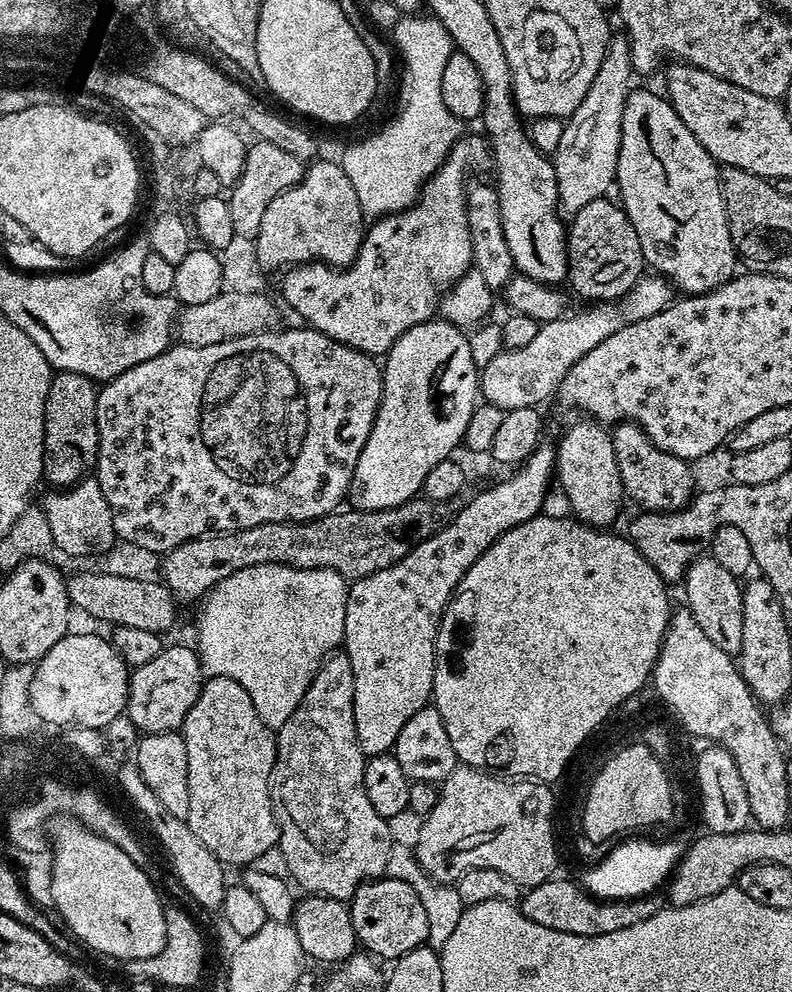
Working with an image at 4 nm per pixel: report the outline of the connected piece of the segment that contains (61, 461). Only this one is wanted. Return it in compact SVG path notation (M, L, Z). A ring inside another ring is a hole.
M56 372L50 382L44 407L44 475L56 490L76 485L95 465L98 450L96 425L97 381L73 372Z

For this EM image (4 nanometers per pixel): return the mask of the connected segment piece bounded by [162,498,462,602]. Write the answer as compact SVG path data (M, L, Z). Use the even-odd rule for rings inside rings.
M413 498L377 512L358 512L355 510L337 510L321 520L309 520L302 524L263 524L247 528L241 532L227 534L209 534L196 540L187 540L178 547L171 548L162 556L162 583L176 597L177 601L199 601L206 596L209 589L230 574L254 564L289 564L292 568L330 568L345 576L349 581L360 580L363 576L374 574L378 570L386 570L386 566L394 566L416 544L430 538L442 526L446 526L462 507L459 499L425 500Z

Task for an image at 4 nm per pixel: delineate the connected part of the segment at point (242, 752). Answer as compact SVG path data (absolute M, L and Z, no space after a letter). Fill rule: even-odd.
M208 676L204 681L204 685L200 687L198 702L194 702L194 706L190 706L190 710L186 714L182 735L186 742L186 766L190 778L190 810L186 817L190 830L194 830L194 834L198 834L202 846L206 846L206 850L214 853L220 859L221 864L225 866L231 866L231 864L255 865L271 848L273 851L277 847L280 839L280 827L276 825L276 816L272 812L271 783L272 767L276 761L276 732L268 728L266 722L262 722L258 710L254 710L254 702L250 702L250 694L246 694L246 690L242 690L242 686L238 686L238 682L221 676Z

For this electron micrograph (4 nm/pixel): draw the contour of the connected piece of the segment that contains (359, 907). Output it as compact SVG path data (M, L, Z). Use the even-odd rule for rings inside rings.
M388 875L369 880L353 894L350 907L359 947L381 961L394 962L398 957L410 954L410 950L428 943L425 907L414 887L405 880Z

